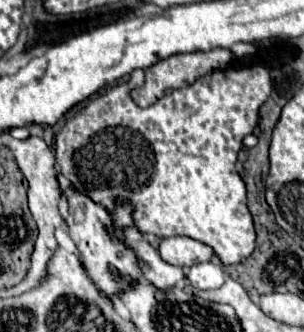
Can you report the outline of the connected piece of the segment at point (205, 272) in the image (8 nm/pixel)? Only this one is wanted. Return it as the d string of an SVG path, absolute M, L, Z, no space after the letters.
M208 261L208 263L198 263L192 265L188 271L188 281L196 289L218 289L224 283L224 271L220 265Z

